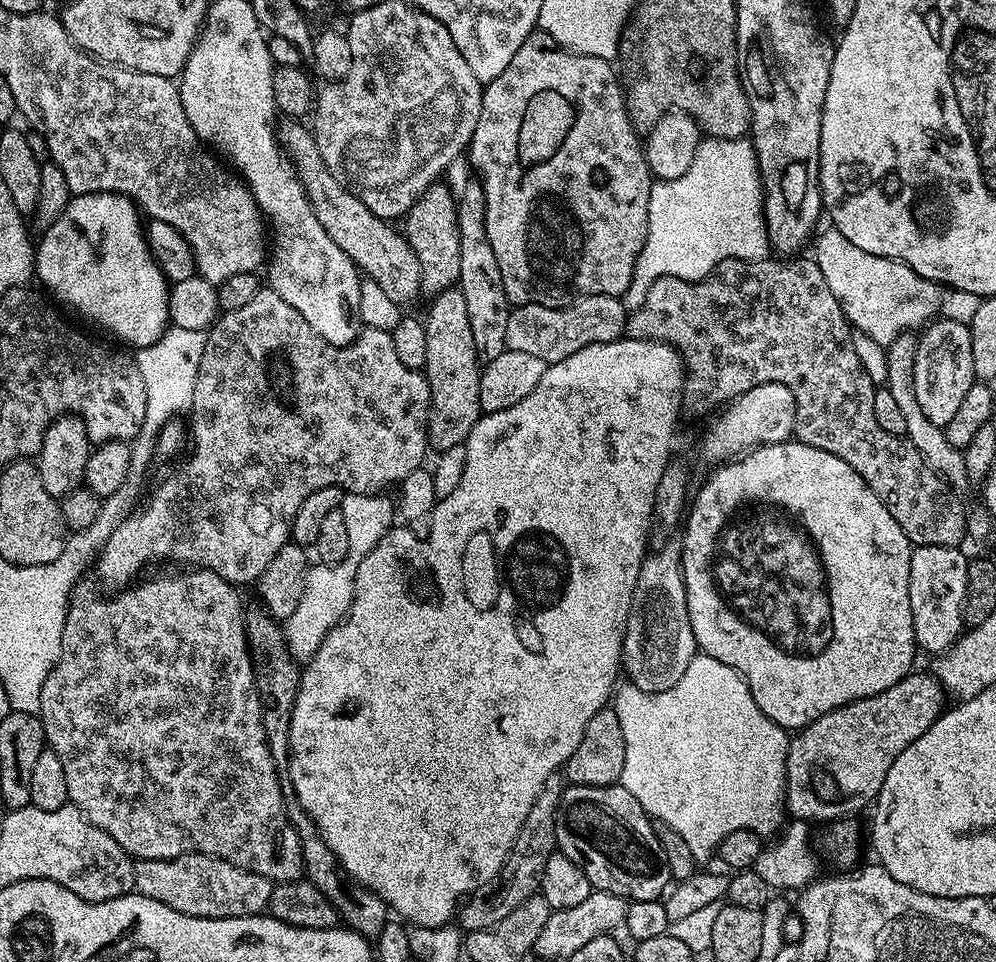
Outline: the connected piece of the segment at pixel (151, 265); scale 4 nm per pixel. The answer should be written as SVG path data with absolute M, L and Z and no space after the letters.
M95 192L94 194L82 194L81 196L73 196L69 200L66 210L62 210L62 214L58 214L58 218L48 228L43 229L44 236L34 248L34 276L38 281L41 280L62 303L68 308L73 308L78 315L84 320L89 320L92 324L97 324L104 332L109 332L116 340L121 340L124 345L132 350L139 350L150 346L154 342L158 342L158 338L162 338L164 333L170 327L168 318L168 294L170 291L169 281L165 280L164 273L161 272L159 266L156 265L156 259L153 258L152 252L148 249L148 241L146 239L146 228L142 223L141 213L135 204L128 199L127 196L120 196L117 192Z

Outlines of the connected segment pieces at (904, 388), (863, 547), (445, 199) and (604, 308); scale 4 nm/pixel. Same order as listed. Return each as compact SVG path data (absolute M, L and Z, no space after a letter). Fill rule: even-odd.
M903 332L898 338L894 338L892 344L887 346L886 367L887 367L887 383L886 386L890 390L890 395L895 398L901 413L906 421L906 438L913 446L920 451L922 458L929 464L938 475L944 477L948 481L948 487L953 490L967 489L969 487L968 475L966 474L966 462L964 461L963 451L950 442L950 438L946 438L943 427L934 422L930 422L930 418L926 418L926 414L922 414L922 406L918 406L918 398L914 394L914 358L916 357L916 341L918 339L916 332Z
M793 438L782 444L761 444L747 454L724 462L720 468L700 489L695 489L682 524L684 536L680 540L682 554L682 570L686 586L686 610L690 614L690 630L694 630L697 649L710 658L718 658L718 662L726 662L734 671L739 672L754 694L754 702L758 702L758 710L766 714L778 726L785 730L799 730L810 722L822 718L822 714L830 714L830 710L838 710L855 700L870 698L882 690L890 690L894 682L913 671L912 659L918 653L916 635L914 634L914 618L910 614L910 558L914 547L902 534L902 526L894 522L894 514L886 510L886 506L862 482L862 478L842 458L834 458L834 454L826 454L826 450L818 450L814 446L806 446ZM781 544L788 551L788 560L796 564L800 560L800 581L788 584L784 588L784 604L764 604L760 609L744 608L744 600L752 600L760 592L760 584L756 579L768 580L772 576L772 555Z
M437 182L421 194L403 221L403 233L422 266L421 289L435 294L453 287L458 281L458 200L447 183Z
M606 294L579 296L562 308L518 304L506 322L506 349L534 354L534 358L542 358L545 365L557 364L591 344L609 344L621 339L628 327L629 315L621 297Z

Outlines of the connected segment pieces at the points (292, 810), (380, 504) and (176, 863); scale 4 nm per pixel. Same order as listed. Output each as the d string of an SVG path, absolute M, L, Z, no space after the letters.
M299 806L289 807L288 821L295 826L296 833L300 836L304 876L311 884L318 886L318 890L322 890L322 894L326 894L329 902L336 907L337 917L342 921L343 927L351 928L359 936L369 938L375 938L378 934L382 934L382 926L386 926L386 922L390 918L388 903L382 898L378 898L378 894L374 894L374 890L362 886L358 881L352 879L350 873L345 872L344 867L338 862L338 858L330 850L330 846L326 846L326 842L320 837L315 824L304 813L303 808Z
M344 492L340 497L340 513L346 518L346 535L350 537L350 550L346 558L337 564L313 563L308 569L308 585L302 590L302 598L294 612L283 621L284 644L288 652L297 662L307 662L322 646L326 634L335 624L339 624L348 615L354 598L354 578L358 574L358 566L378 542L384 540L384 535L392 531L394 521L392 515L397 515L398 508L388 494L354 494Z
M187 852L169 860L136 860L132 873L135 891L194 918L259 916L267 909L274 887L273 881L262 878L262 874L247 872L201 852Z

